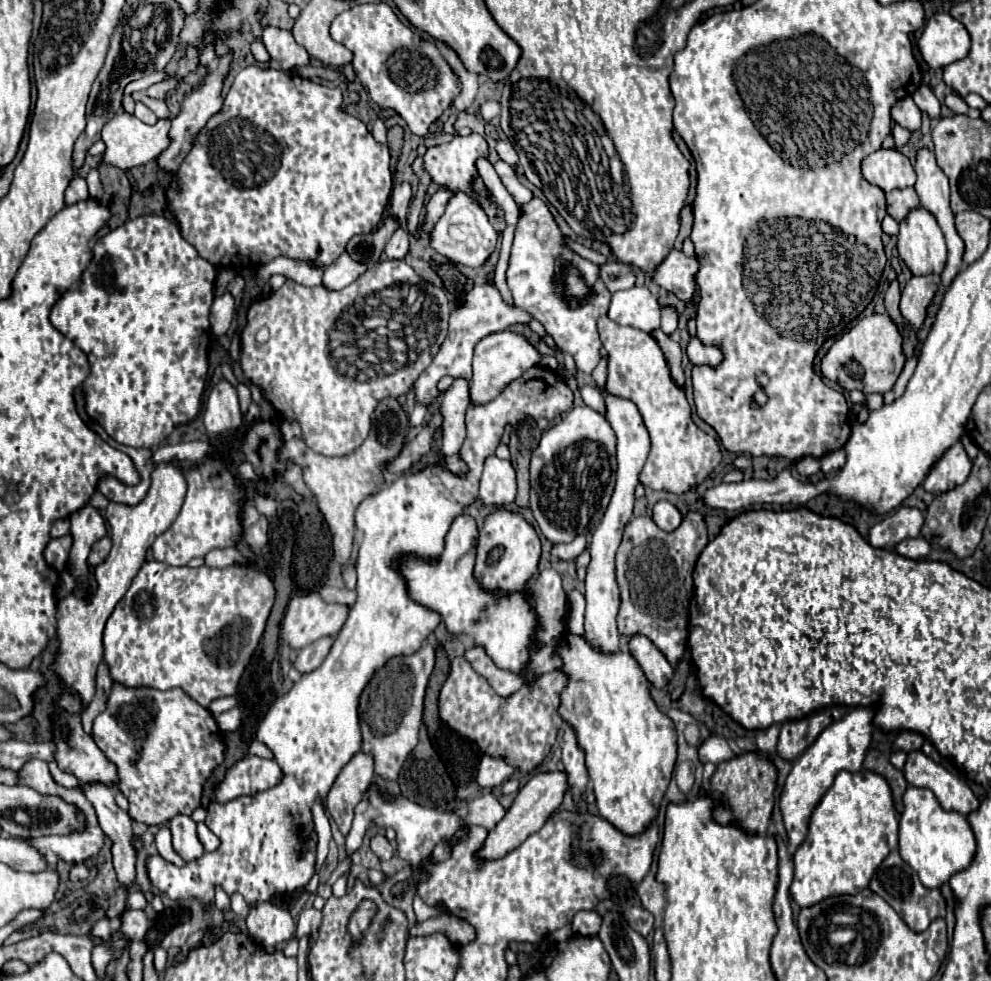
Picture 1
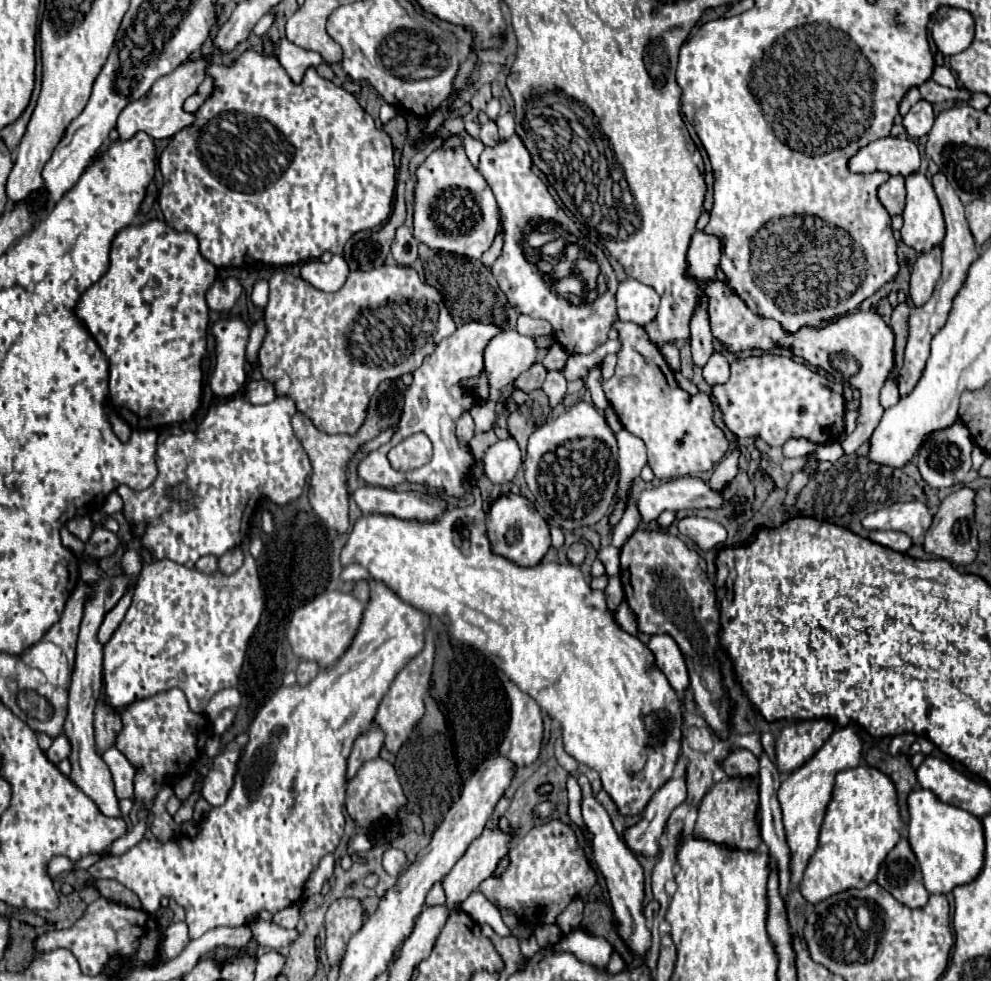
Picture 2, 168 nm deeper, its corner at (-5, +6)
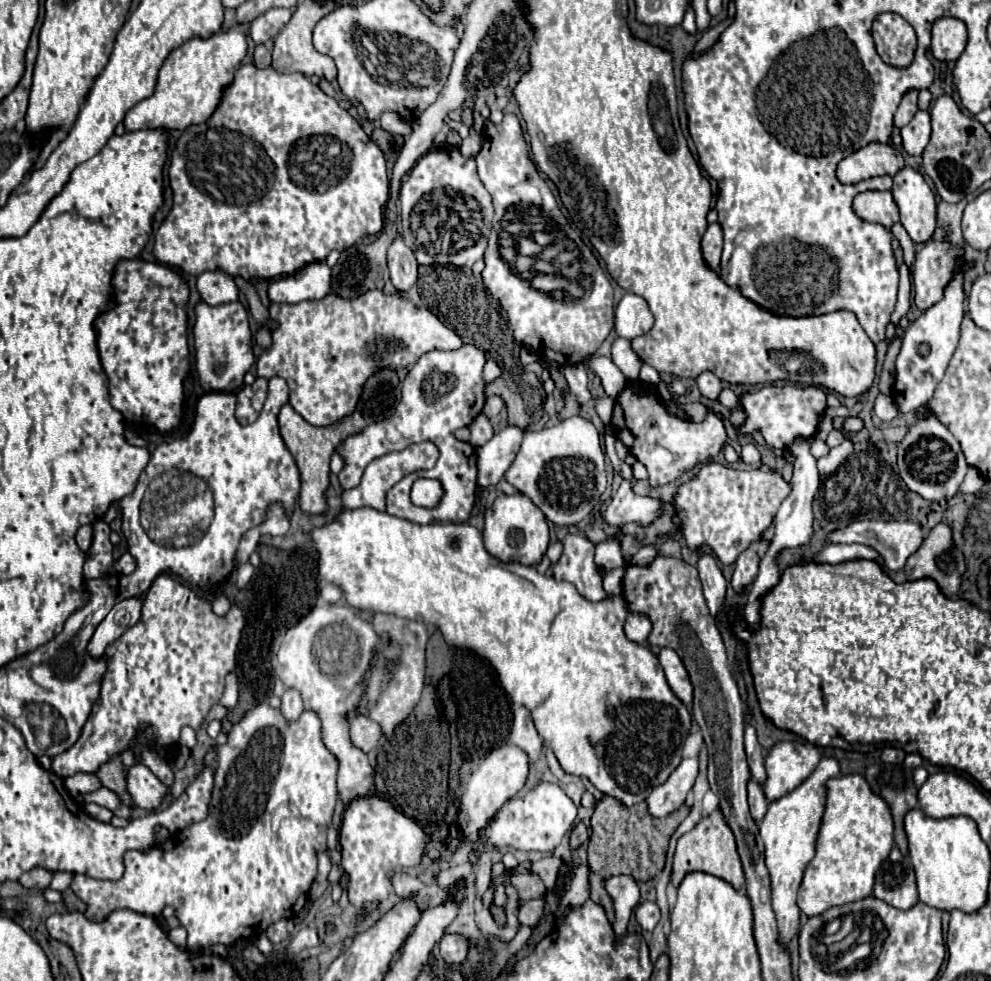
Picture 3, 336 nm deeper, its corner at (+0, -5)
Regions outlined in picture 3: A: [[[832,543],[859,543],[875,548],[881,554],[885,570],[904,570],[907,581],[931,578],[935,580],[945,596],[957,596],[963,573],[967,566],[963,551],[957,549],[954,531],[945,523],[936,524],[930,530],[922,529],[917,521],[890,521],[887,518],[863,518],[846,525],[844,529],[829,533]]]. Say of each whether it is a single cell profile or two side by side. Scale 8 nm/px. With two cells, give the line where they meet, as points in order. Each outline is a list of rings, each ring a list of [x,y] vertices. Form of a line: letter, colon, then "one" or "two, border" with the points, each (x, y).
A: two, border (925, 531), (920, 545), (905, 561), (903, 569)

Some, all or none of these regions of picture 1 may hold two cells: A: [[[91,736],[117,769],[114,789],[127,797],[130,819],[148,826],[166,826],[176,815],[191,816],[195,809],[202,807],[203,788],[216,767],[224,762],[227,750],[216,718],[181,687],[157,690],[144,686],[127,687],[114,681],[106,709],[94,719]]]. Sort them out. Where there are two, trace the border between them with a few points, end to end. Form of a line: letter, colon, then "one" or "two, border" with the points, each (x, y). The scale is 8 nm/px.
A: one

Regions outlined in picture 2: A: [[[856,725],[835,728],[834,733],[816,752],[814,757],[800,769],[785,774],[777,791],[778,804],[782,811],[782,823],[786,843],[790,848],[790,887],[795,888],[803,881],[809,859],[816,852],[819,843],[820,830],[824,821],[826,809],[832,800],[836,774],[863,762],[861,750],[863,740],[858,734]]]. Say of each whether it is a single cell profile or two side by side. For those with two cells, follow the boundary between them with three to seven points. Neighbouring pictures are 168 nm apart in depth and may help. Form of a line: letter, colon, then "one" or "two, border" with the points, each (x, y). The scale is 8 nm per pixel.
A: one

